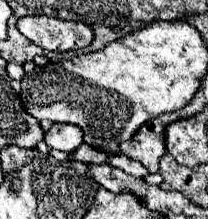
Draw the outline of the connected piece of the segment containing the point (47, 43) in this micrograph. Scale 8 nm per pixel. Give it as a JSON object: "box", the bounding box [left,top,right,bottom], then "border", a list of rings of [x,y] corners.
{"box":[17,16,93,52],"border":[[[25,16],[17,22],[17,28],[33,44],[55,52],[81,50],[93,40],[93,30],[87,24],[49,16]]]}

